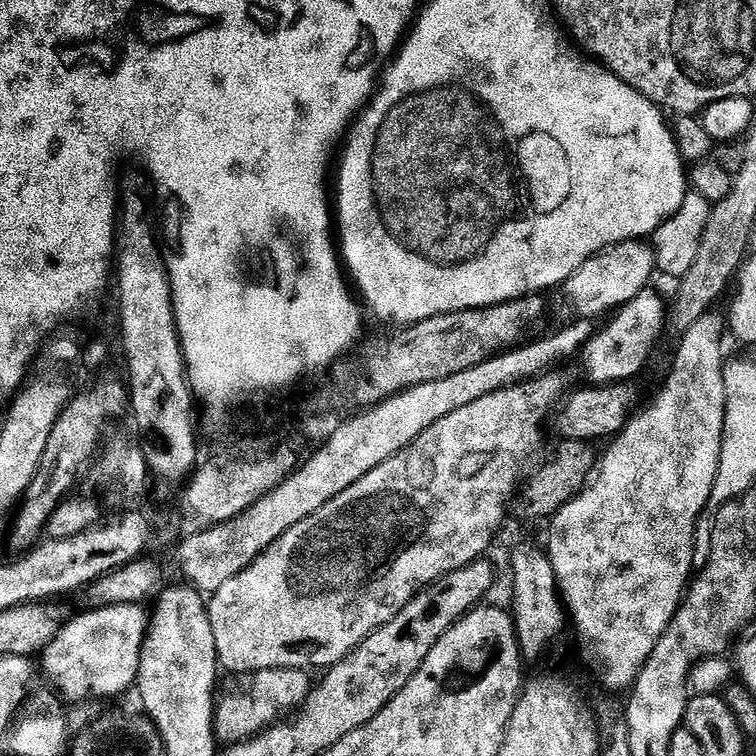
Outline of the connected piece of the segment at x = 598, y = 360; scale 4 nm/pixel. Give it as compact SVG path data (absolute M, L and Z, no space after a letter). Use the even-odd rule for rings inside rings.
M653 290L640 292L621 308L615 309L607 317L608 324L600 324L589 340L585 341L582 349L584 356L584 372L588 375L587 383L592 386L611 386L621 382L631 381L631 376L636 375L646 364L652 354L652 347L656 344L656 339L666 332L666 302Z

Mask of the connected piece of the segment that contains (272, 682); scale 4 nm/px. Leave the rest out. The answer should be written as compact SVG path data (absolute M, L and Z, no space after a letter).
M263 668L261 672L251 673L222 701L214 704L215 737L220 742L239 742L263 731L273 723L274 717L282 708L295 709L303 704L313 681L308 681L309 673L299 668Z

